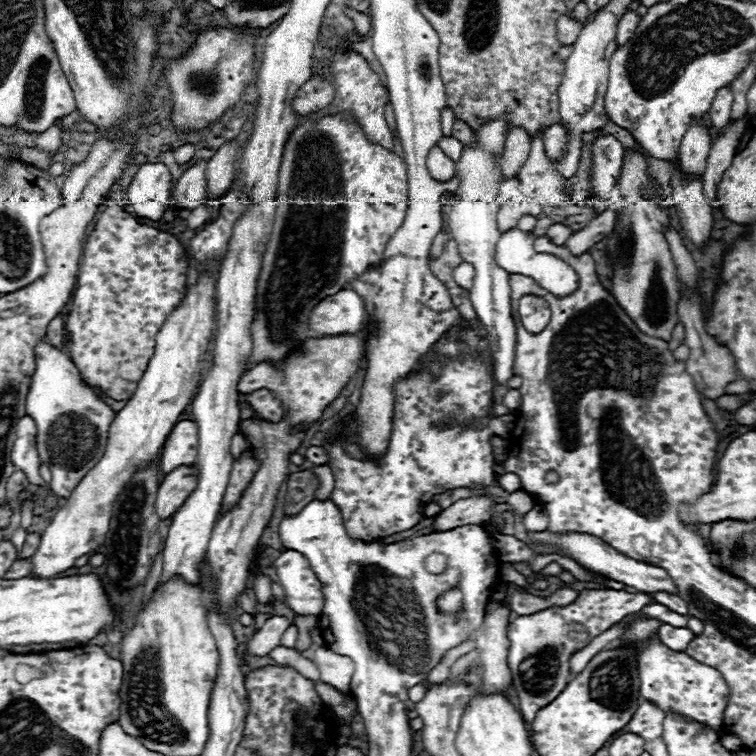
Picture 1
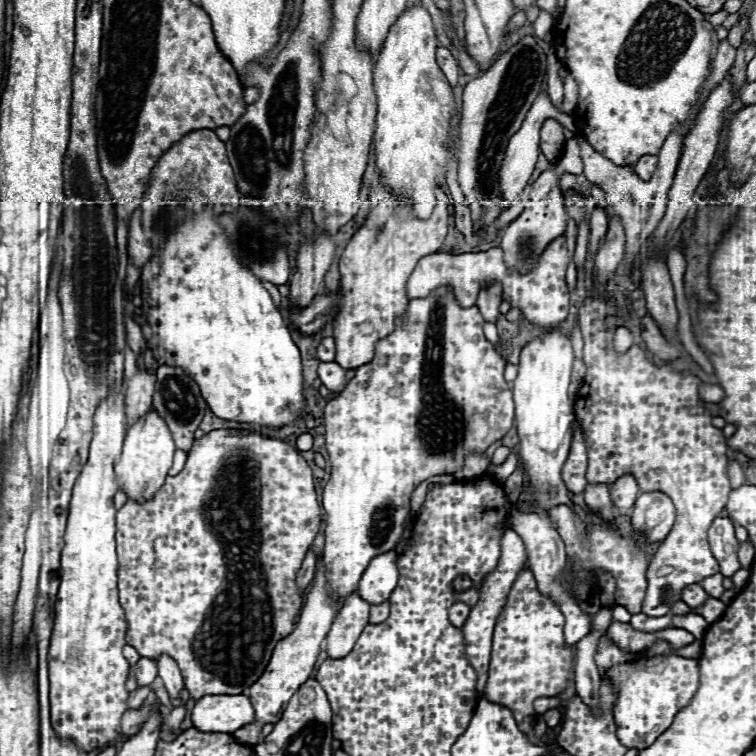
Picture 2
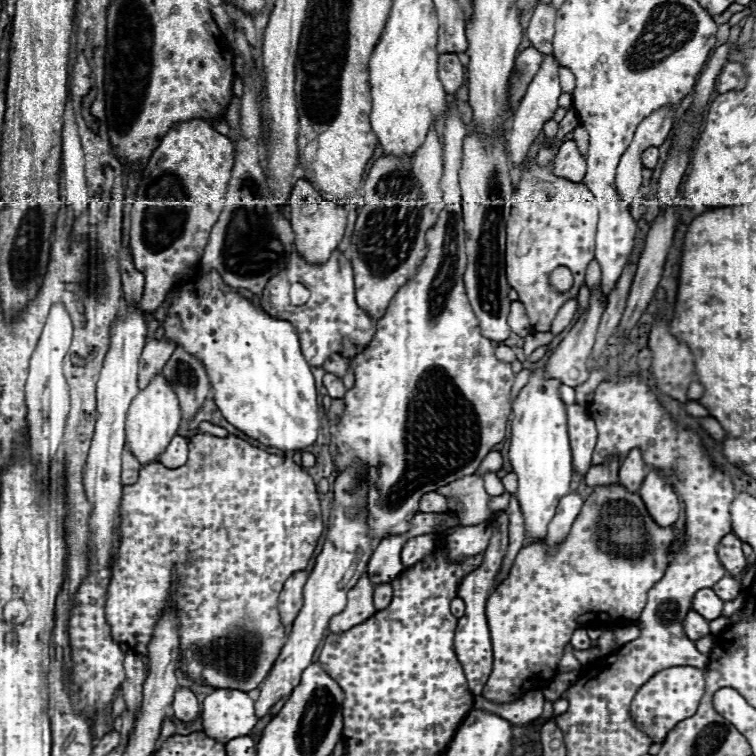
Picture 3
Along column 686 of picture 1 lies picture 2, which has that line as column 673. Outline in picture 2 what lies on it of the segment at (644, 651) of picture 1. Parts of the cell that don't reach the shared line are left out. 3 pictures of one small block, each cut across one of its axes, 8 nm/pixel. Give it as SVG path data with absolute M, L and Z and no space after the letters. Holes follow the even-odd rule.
M606 636L600 638L596 650L596 664L604 678L612 680L618 690L614 706L614 720L618 724L618 738L626 748L644 750L650 746L674 720L674 716L688 706L698 690L698 660L680 656L658 656L642 660L638 654L618 650Z

